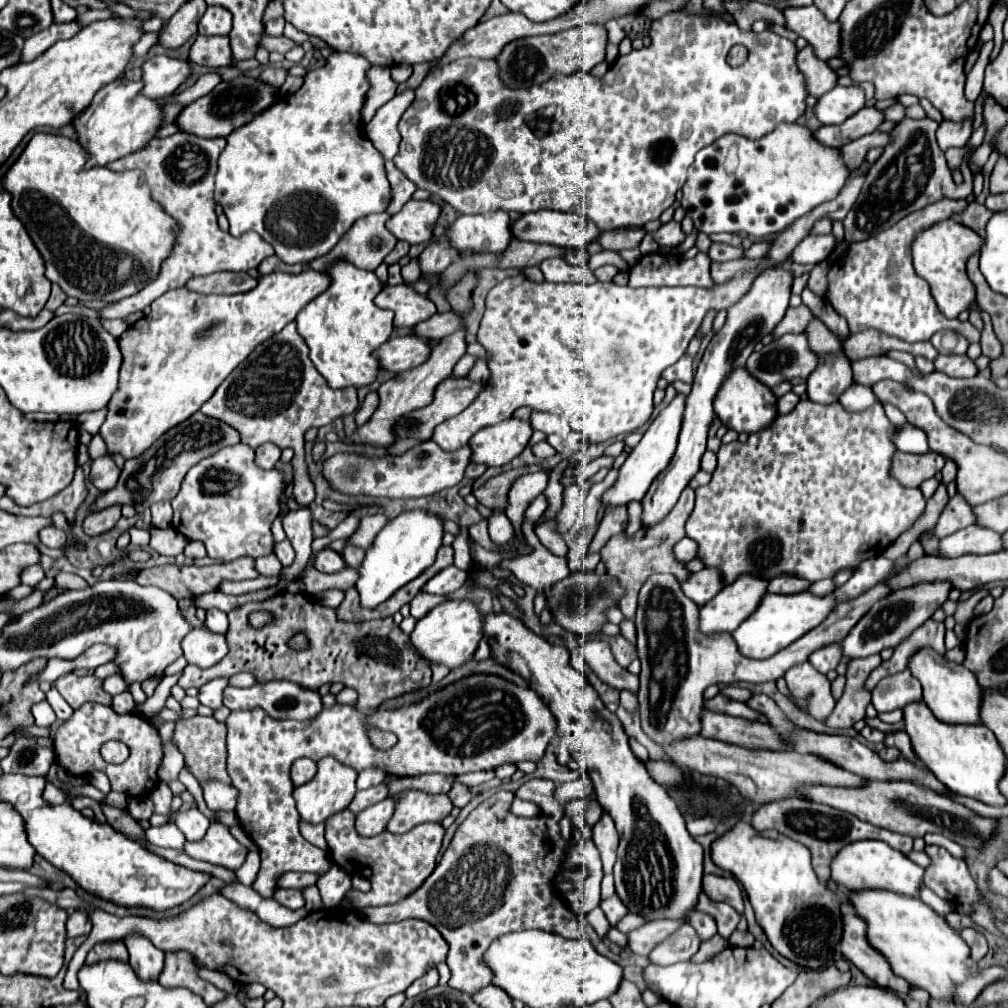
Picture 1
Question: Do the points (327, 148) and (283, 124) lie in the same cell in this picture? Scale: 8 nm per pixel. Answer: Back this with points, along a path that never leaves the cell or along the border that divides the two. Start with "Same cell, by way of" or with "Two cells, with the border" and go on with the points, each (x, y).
Same cell, by way of (329, 140), (315, 140)

